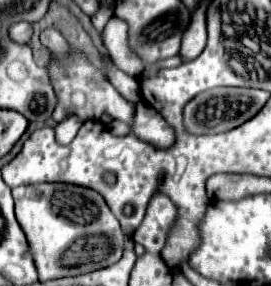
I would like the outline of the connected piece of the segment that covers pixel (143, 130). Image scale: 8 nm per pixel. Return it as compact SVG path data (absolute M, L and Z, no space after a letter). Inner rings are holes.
M145 101L137 103L137 119L133 121L133 133L139 139L161 149L169 149L175 143L173 127Z

